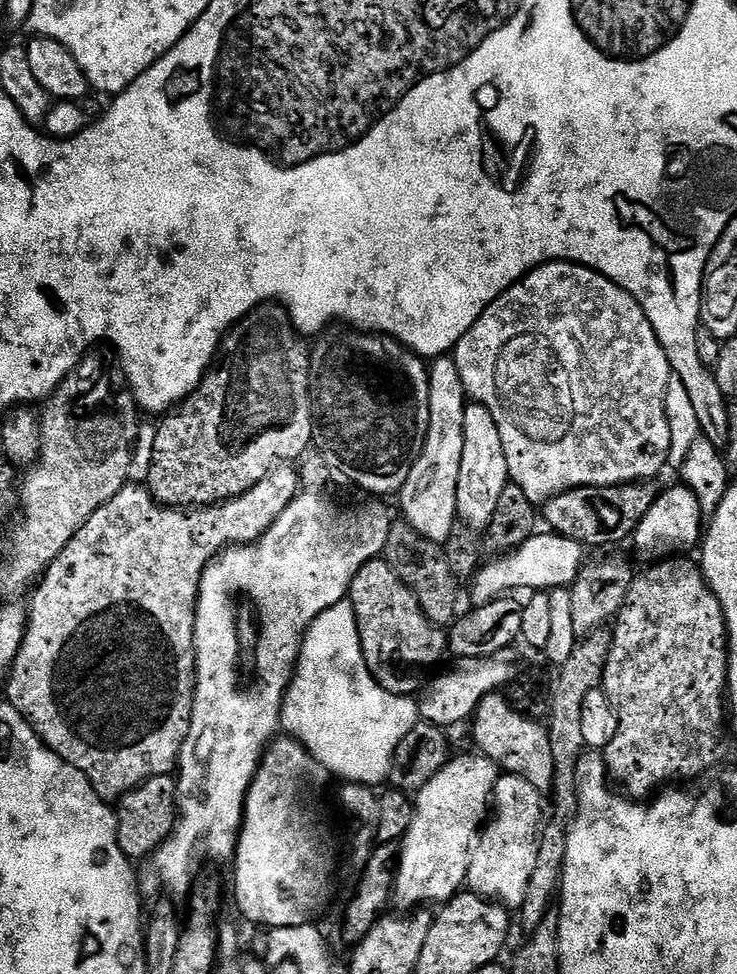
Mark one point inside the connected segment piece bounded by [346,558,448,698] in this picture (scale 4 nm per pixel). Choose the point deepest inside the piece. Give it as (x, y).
(399, 643)

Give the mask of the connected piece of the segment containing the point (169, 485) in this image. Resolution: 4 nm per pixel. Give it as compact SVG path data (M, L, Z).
M269 302L259 304L253 312L241 318L235 326L224 335L220 341L220 350L216 354L216 359L208 373L200 380L200 384L194 391L181 400L175 408L171 409L163 417L161 424L155 425L156 437L154 438L154 450L152 451L152 465L150 474L146 481L146 487L151 492L152 497L159 504L166 504L170 508L183 508L185 510L197 506L207 506L210 504L222 504L226 500L233 500L246 490L258 486L266 474L270 474L275 468L291 465L292 460L296 460L308 447L314 444L314 413L312 411L312 379L310 378L310 348L305 337L296 331L292 325L292 319L288 316L288 309L283 304Z

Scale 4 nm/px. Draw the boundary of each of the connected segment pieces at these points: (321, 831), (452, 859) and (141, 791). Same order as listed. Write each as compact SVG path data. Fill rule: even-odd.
M277 738L268 746L260 767L256 769L256 776L252 785L248 787L248 797L244 803L244 824L240 827L240 841L236 844L236 904L240 912L252 924L265 924L265 929L271 930L280 927L300 927L303 924L311 924L316 920L315 916L332 900L332 875L336 872L336 848L332 845L332 832L324 825L318 809L312 805L312 796L308 793L308 783L311 782L312 771L317 771L318 765L307 748L295 738Z
M453 755L448 764L415 793L412 821L398 844L396 881L392 884L395 907L400 907L397 909L416 910L421 906L432 906L428 904L440 906L465 887L468 857L485 827L497 779L496 763L487 756Z
M175 775L155 776L138 785L133 792L121 796L114 808L116 841L133 862L143 861L155 852L174 830L178 815L178 797Z

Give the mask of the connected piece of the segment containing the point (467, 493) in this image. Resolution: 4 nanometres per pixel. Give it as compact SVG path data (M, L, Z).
M465 403L462 418L462 466L458 470L456 487L456 515L459 523L467 525L476 534L483 533L490 518L494 518L498 498L502 498L502 490L506 490L508 483L506 450L502 450L502 438L490 410L486 410L484 404Z

